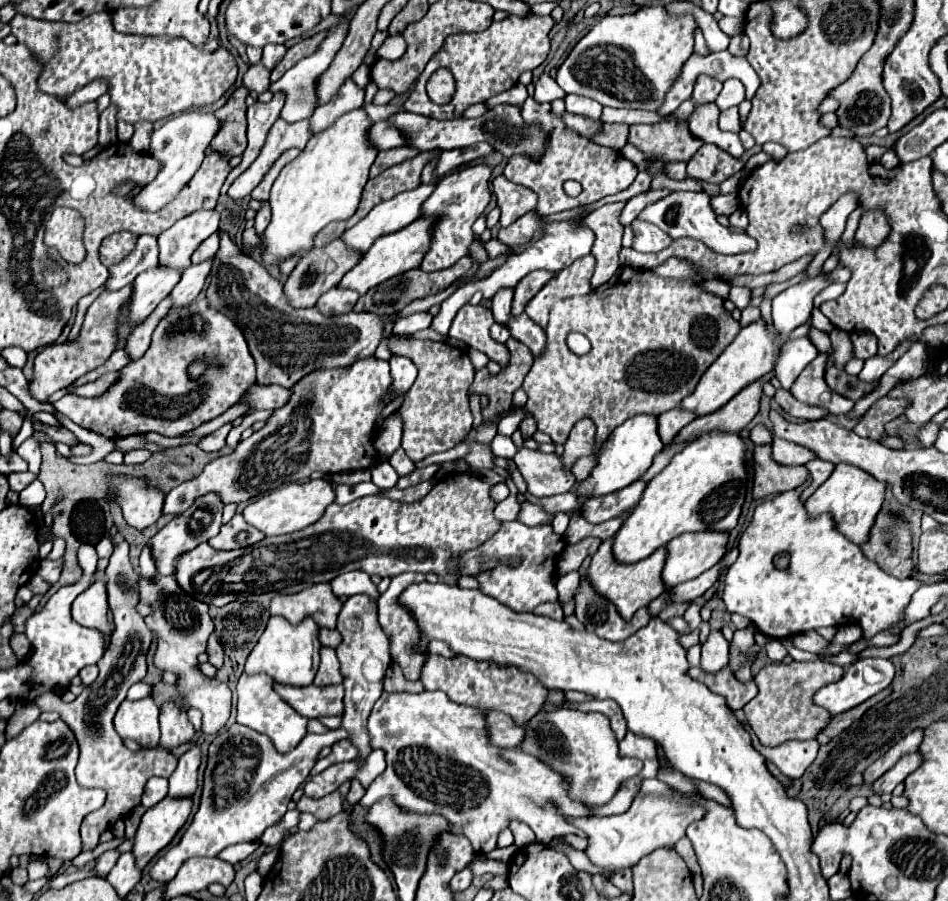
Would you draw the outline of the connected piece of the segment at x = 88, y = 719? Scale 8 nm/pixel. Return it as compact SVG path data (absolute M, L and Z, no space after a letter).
M107 532L107 538L113 542L113 554L109 558L109 566L105 570L107 574L107 592L109 592L109 608L113 610L115 616L115 630L111 636L111 644L105 650L103 658L97 662L99 666L99 676L93 684L83 688L83 692L71 703L65 703L61 698L53 696L51 692L44 693L35 700L41 712L59 712L63 722L73 730L77 744L79 744L79 764L75 768L77 782L79 786L105 786L107 800L105 804L87 814L83 824L81 824L81 842L83 842L83 852L93 850L99 846L101 834L105 830L111 830L113 824L127 816L135 806L141 802L141 794L145 788L145 782L155 776L157 772L165 772L165 778L169 778L177 766L177 758L157 746L151 750L141 750L141 752L131 752L125 748L121 736L113 728L113 716L119 708L119 704L125 700L125 694L129 686L135 682L143 680L147 672L147 662L145 654L151 646L153 634L145 626L143 616L135 612L135 606L139 602L139 588L137 588L137 570L133 570L129 562L129 546L125 538L113 538Z

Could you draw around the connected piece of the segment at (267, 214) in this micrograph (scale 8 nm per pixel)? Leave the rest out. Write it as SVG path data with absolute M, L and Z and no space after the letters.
M265 200L265 202L261 202L261 208L259 208L257 216L255 216L255 230L257 230L259 236L263 234L265 226L269 224L269 220L271 220L271 206L269 206L269 202Z

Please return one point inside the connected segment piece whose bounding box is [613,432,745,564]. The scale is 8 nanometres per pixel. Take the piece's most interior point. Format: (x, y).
(703, 487)

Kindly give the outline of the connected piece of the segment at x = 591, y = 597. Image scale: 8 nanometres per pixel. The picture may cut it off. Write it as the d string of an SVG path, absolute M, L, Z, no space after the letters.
M585 578L575 594L575 604L575 616L585 624L587 632L593 632L605 640L625 640L635 634L635 630L643 628L651 618L647 608L641 608L629 622L625 622L617 608L599 596Z

